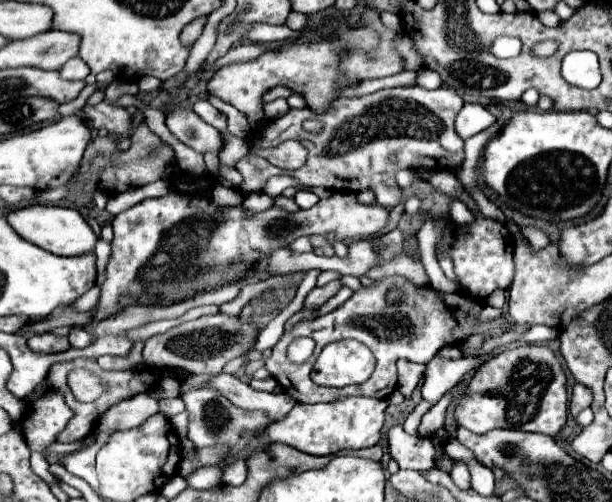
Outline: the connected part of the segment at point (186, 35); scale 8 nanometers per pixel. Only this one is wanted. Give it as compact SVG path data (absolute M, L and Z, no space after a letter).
M199 18L199 20L195 20L195 22L191 22L185 30L183 30L183 36L181 36L181 40L183 40L183 44L193 44L199 36L201 36L201 30L203 30L203 24L205 24L205 18Z

